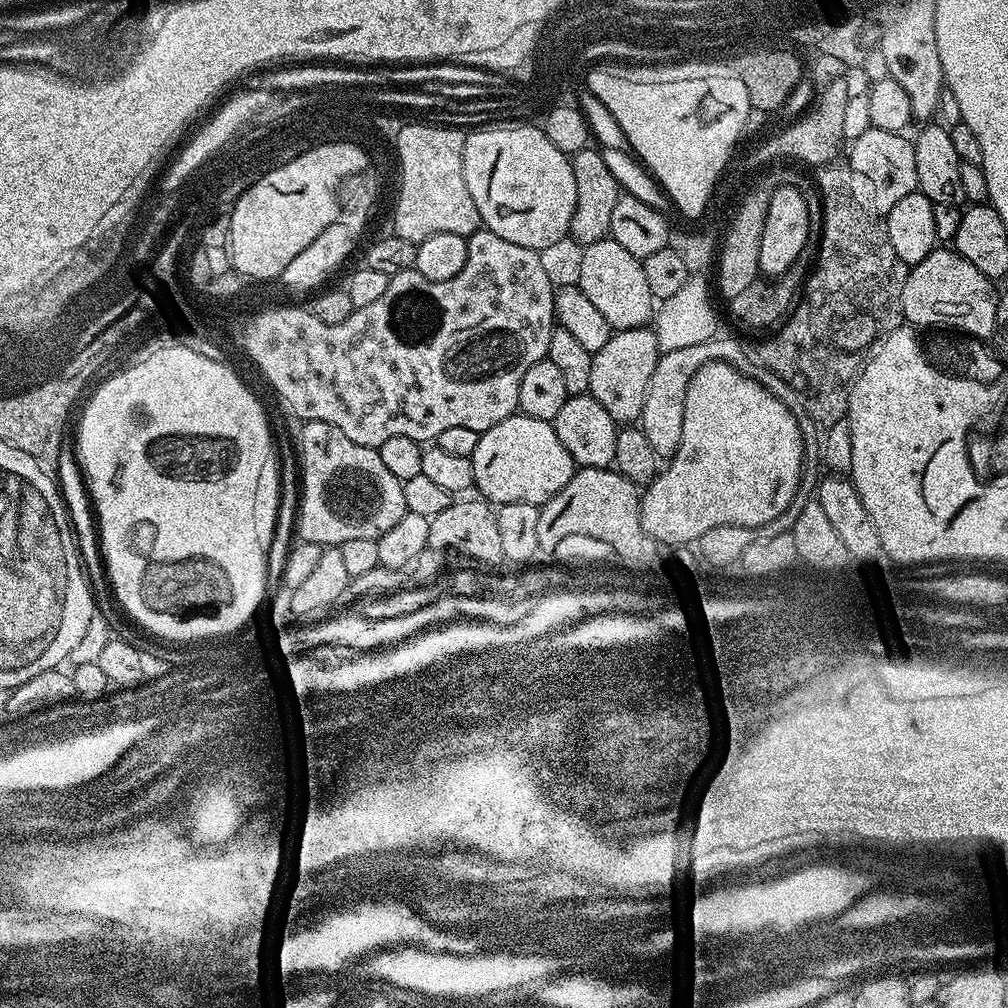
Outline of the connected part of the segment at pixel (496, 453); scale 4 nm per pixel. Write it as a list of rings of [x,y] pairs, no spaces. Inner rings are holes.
[[[523,414],[507,416],[498,426],[490,426],[490,430],[481,432],[471,457],[475,491],[496,506],[510,502],[543,506],[574,471],[572,459],[565,453],[562,442],[556,440],[556,433],[549,425]]]

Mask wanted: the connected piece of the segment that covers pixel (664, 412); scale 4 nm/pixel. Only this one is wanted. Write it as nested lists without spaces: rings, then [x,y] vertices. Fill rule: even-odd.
[[[715,335],[706,342],[698,342],[698,346],[686,346],[683,350],[665,352],[654,366],[654,374],[650,374],[650,382],[646,386],[646,402],[642,406],[638,424],[644,429],[646,438],[650,438],[650,446],[654,446],[657,457],[670,458],[678,450],[678,442],[682,438],[686,386],[690,386],[690,378],[694,378],[694,374],[698,374],[702,366],[715,360],[724,360],[740,371],[744,364],[748,364],[747,350],[739,339],[720,339],[719,335]]]

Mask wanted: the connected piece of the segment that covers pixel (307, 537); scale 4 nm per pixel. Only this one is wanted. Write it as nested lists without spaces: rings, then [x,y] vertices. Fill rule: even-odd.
[[[305,420],[299,427],[296,448],[300,451],[304,485],[300,488],[300,517],[296,528],[301,541],[339,546],[354,538],[379,540],[408,511],[406,498],[402,498],[402,481],[390,474],[377,449],[350,442],[338,426]]]

